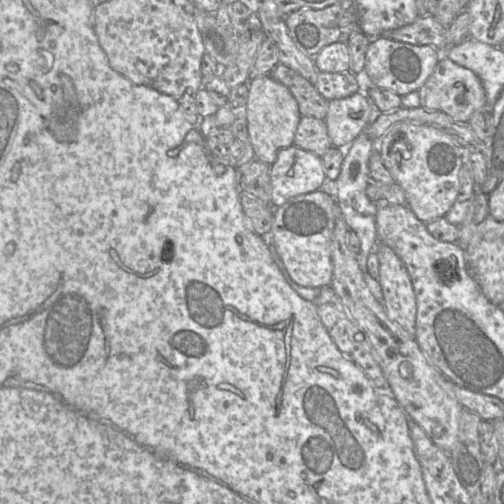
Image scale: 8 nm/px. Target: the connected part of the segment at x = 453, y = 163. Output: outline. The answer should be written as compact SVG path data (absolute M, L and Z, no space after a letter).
M406 122L393 124L377 145L377 151L385 161L390 175L405 194L406 205L425 224L444 217L454 204L460 189L459 171L466 162L466 150L437 128Z

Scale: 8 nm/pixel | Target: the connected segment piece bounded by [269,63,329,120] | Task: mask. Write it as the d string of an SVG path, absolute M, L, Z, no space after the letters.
M278 63L269 75L286 86L298 104L301 116L324 120L328 110L328 103L315 86L289 67Z

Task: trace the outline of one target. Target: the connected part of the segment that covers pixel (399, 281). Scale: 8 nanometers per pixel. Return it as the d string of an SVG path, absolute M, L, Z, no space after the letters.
M377 244L374 251L379 258L378 281L383 292L386 314L390 320L415 337L417 303L408 270L390 247Z

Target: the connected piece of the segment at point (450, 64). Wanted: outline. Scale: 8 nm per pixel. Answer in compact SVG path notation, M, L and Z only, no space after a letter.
M443 56L434 71L418 89L420 107L429 111L441 111L456 122L468 122L477 110L486 105L486 94L480 78L448 57Z

